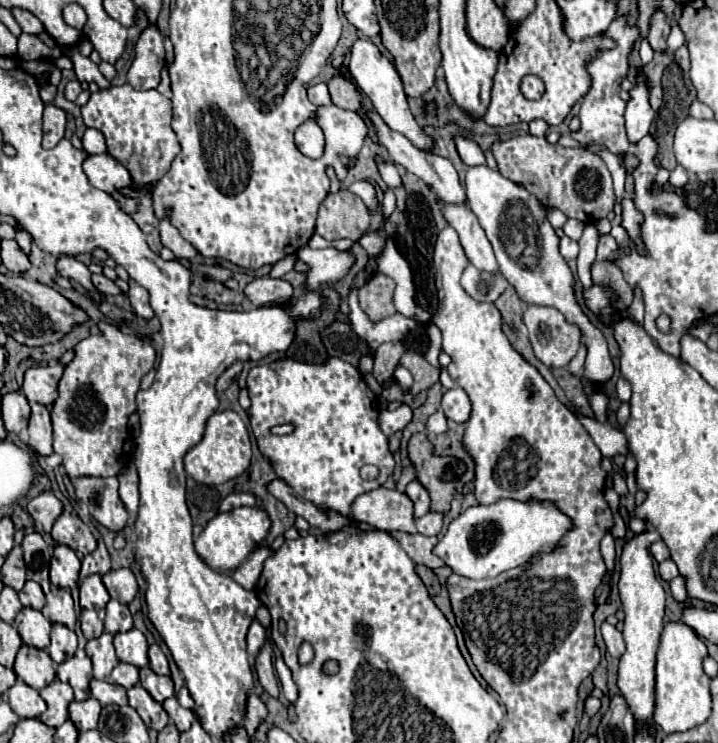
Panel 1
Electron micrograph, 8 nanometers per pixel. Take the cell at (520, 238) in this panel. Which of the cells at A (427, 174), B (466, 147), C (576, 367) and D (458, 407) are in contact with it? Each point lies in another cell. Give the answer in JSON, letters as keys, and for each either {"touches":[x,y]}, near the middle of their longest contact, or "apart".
{"A":{"touches":[465,194]},"B":{"touches":[477,164]},"C":{"touches":[586,356]},"D":"apart"}

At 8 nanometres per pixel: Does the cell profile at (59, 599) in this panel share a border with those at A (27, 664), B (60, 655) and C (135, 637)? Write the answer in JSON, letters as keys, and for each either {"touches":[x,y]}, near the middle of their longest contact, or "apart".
{"A":"apart","B":{"touches":[63,625]},"C":"apart"}

